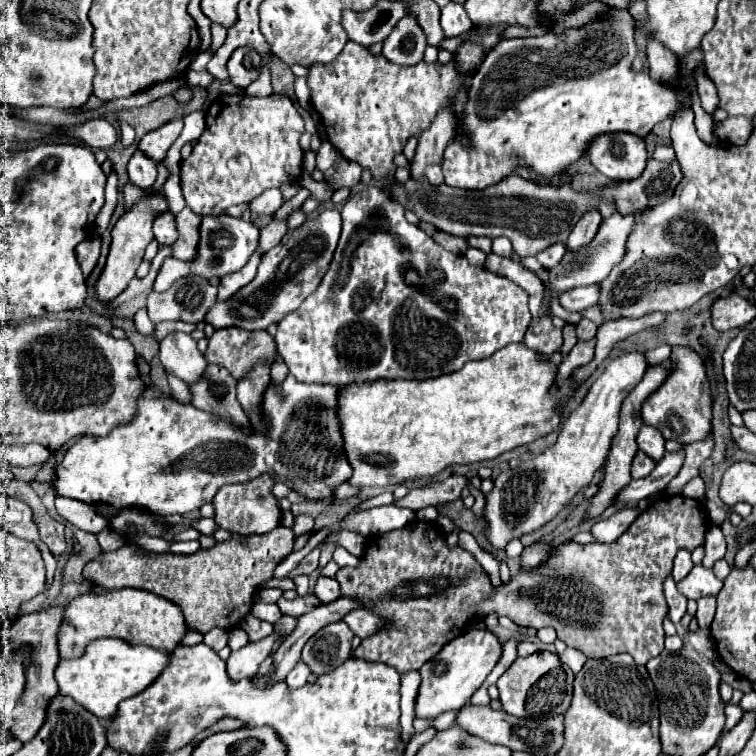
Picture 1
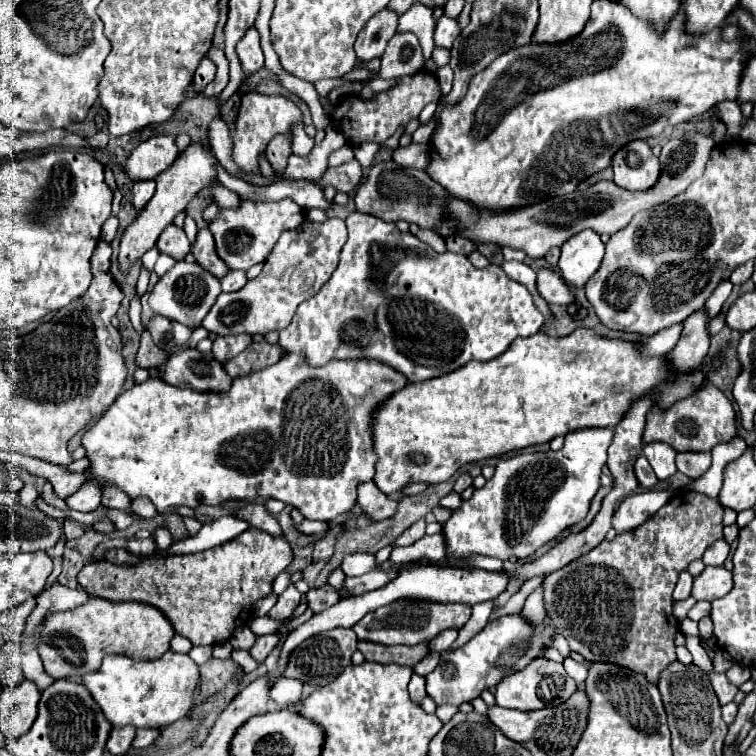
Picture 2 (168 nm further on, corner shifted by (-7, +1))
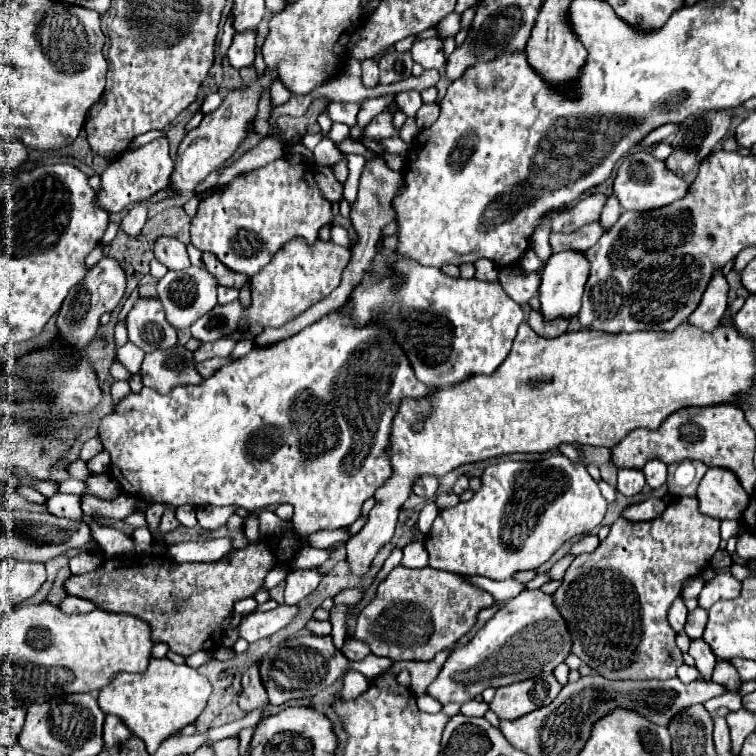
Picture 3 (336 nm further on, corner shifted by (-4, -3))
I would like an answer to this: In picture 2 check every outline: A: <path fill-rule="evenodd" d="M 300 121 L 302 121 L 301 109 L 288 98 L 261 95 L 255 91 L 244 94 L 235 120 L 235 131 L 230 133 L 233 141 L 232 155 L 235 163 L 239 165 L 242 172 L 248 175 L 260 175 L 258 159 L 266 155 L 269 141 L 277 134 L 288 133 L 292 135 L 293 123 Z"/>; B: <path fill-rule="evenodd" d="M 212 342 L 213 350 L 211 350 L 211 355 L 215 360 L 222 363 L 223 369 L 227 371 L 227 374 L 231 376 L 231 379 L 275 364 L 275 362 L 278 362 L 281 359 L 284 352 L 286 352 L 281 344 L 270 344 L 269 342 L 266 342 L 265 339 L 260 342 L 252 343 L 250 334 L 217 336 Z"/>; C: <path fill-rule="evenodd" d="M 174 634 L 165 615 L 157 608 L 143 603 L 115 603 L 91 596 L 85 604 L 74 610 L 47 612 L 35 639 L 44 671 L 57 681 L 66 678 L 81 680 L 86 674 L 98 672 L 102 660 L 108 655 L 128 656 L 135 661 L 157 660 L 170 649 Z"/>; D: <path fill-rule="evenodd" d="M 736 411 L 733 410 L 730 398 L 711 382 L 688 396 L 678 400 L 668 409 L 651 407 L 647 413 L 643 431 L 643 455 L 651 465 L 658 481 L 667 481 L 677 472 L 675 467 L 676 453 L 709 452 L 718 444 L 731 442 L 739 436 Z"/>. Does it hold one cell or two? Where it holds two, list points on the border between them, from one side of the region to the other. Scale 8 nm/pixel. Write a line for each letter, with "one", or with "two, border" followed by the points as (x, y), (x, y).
A: one
B: two, border (251, 344), (236, 354), (221, 362)
C: one
D: two, border (644, 445), (650, 442), (664, 442), (676, 452)

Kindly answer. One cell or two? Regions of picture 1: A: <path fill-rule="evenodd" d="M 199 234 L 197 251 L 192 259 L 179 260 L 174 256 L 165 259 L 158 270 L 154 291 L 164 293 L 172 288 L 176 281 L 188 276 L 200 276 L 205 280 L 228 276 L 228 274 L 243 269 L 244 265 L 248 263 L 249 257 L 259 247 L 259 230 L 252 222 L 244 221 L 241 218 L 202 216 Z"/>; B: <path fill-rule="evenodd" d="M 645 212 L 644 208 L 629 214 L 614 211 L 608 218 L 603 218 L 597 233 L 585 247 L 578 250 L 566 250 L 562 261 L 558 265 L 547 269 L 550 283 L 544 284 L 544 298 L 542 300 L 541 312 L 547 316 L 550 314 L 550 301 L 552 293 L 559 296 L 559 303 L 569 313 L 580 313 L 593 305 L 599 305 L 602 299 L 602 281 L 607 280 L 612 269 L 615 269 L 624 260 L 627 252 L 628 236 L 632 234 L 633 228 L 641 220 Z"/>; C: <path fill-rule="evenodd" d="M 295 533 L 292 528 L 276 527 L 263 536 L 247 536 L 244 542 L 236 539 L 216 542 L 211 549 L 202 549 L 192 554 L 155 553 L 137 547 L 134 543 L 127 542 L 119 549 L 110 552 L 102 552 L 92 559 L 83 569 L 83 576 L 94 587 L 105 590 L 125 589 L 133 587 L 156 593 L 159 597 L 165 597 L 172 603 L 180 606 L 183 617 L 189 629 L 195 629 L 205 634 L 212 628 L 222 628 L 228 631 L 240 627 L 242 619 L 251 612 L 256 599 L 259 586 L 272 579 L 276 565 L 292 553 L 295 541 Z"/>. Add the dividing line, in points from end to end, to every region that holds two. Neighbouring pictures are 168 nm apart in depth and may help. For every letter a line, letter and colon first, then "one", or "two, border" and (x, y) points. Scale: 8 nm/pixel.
A: one
B: two, border (599, 284), (582, 285), (564, 291), (559, 296)
C: one

